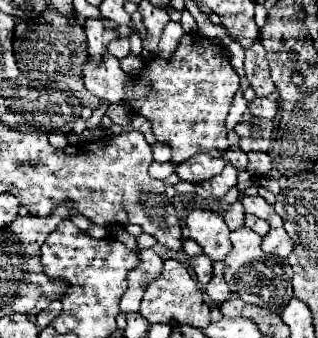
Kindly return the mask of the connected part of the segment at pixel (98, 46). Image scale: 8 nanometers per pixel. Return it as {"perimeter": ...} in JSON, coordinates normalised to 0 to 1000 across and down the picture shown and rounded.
{"perimeter":[[[270,56],[264,80],[270,80],[270,104],[277,104],[277,163],[283,163],[289,186],[321,186],[321,163],[333,157],[333,133],[365,115],[365,98],[352,92],[358,68]]]}

